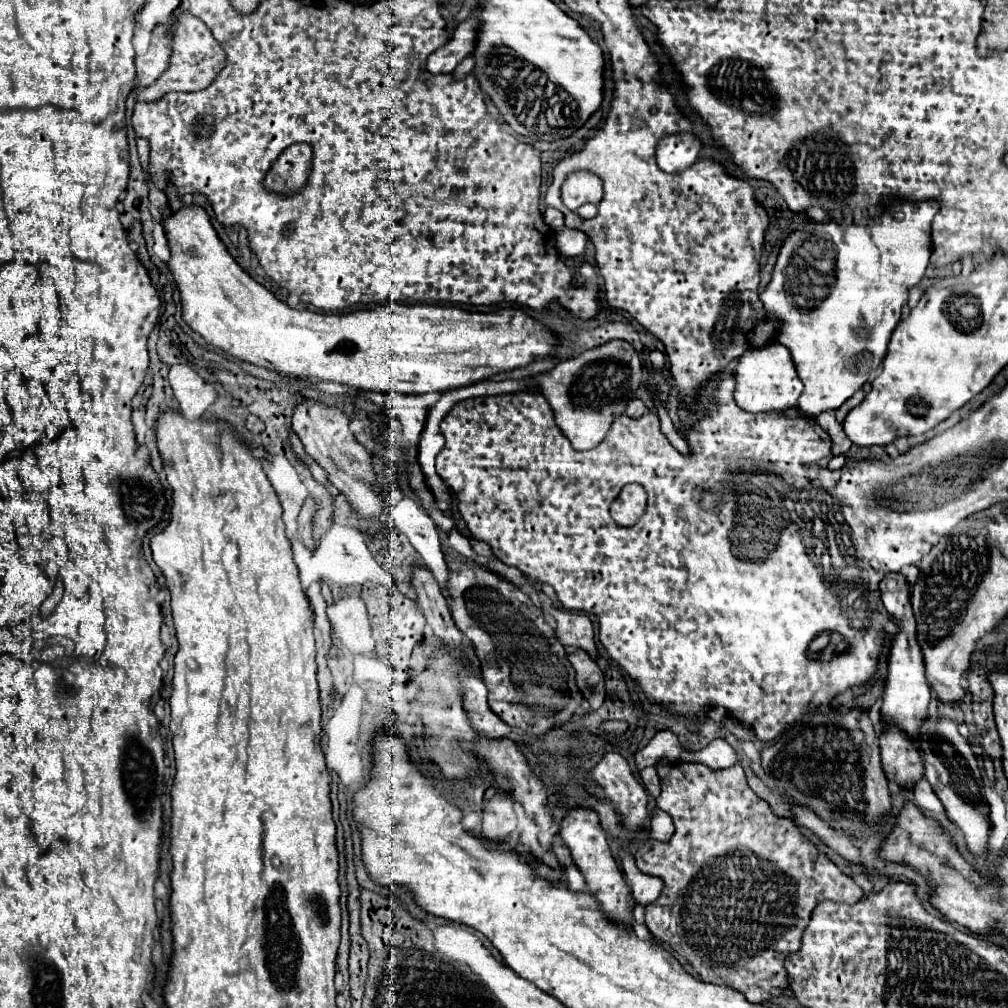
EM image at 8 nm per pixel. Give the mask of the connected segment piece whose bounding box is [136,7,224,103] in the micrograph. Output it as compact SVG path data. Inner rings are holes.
M176 9L174 19L170 23L170 43L172 43L172 55L170 55L170 65L166 71L148 87L144 87L136 101L138 103L152 103L158 101L158 97L164 97L168 91L196 91L204 89L210 85L210 81L220 73L224 67L224 51L220 45L214 41L210 29L192 13Z

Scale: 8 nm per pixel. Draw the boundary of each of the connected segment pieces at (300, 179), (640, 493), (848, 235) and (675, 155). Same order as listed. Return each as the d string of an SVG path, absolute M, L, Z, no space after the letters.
M306 143L290 145L276 159L274 167L268 171L262 185L268 191L276 191L282 195L296 195L304 189L308 175L312 169L312 149Z
M626 485L620 495L614 499L612 507L610 507L610 515L612 519L622 525L622 527L630 527L638 521L638 517L644 515L646 509L646 493L642 485Z
M922 201L922 203L896 203L893 208L882 212L875 217L867 217L865 225L858 225L852 222L846 228L843 228L835 219L831 219L828 223L814 224L809 226L810 231L804 231L804 229L796 229L782 245L780 249L780 255L778 255L778 261L776 261L776 267L774 267L774 275L772 275L772 281L768 283L766 291L760 295L762 303L764 303L764 309L766 309L766 317L768 319L774 319L778 323L776 327L776 341L778 343L784 343L788 347L788 351L792 353L792 359L794 359L794 365L796 365L796 371L798 371L798 377L800 381L804 383L804 393L800 395L798 399L798 409L804 413L804 415L818 415L822 411L832 411L832 409L838 409L848 397L852 397L856 391L862 389L862 385L868 381L868 375L870 371L874 371L880 361L884 359L886 355L886 349L888 349L888 341L890 341L890 335L892 331L896 329L898 321L900 321L900 315L902 315L902 307L908 303L908 295L910 295L910 289L914 285L920 283L920 279L924 277L924 271L928 267L928 259L930 259L930 253L932 253L932 241L930 241L930 223L934 219L934 215L938 213L938 203L936 201Z
M678 133L664 137L656 147L658 167L666 173L680 173L688 169L698 157L702 143L692 133Z

